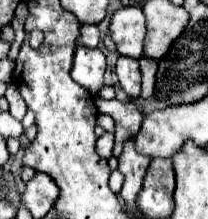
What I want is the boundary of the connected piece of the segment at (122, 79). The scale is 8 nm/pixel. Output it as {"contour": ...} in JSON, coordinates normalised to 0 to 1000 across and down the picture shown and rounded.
{"contour":[[[572,256],[563,301],[553,301],[572,384],[591,420],[630,447],[668,447],[678,429],[678,329],[668,329],[668,283],[611,256]]]}

